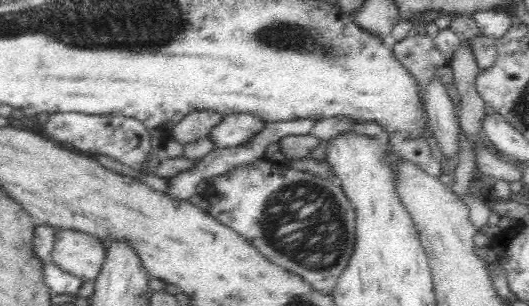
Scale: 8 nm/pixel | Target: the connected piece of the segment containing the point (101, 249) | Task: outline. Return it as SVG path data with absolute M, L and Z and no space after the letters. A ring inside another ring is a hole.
M71 229L55 232L50 262L79 278L94 280L103 269L106 249L99 237Z

